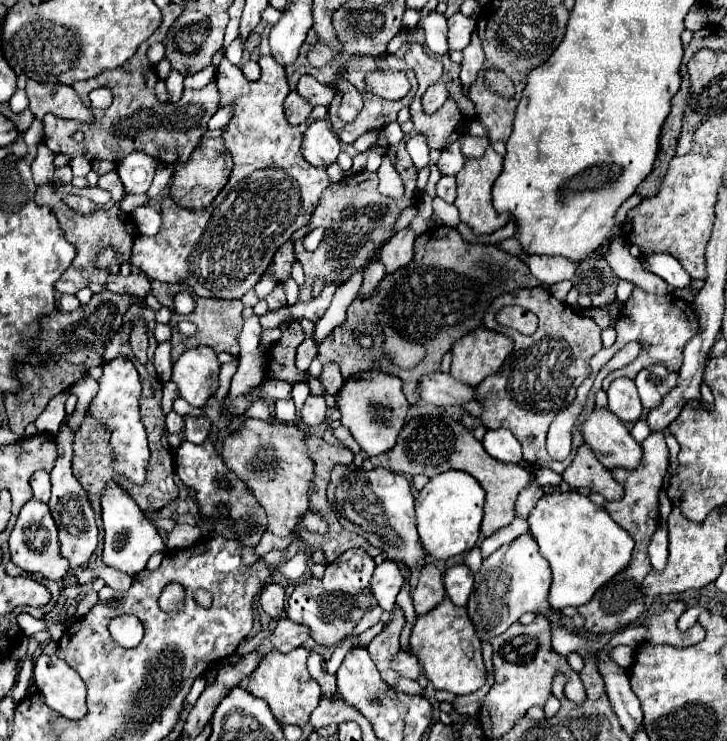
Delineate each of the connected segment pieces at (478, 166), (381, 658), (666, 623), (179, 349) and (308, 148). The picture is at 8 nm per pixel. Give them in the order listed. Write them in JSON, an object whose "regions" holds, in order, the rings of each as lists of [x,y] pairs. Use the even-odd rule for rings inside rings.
{"regions":[[[[488,146],[486,154],[482,158],[478,158],[478,160],[466,160],[464,168],[456,176],[456,180],[458,180],[458,198],[456,198],[454,206],[460,212],[460,220],[466,226],[470,226],[470,230],[476,236],[480,236],[480,234],[492,234],[498,228],[506,226],[508,220],[510,220],[508,212],[498,214],[494,210],[494,206],[492,206],[492,186],[494,186],[496,178],[500,176],[500,172],[502,172],[502,156],[492,146]]],[[[394,606],[392,610],[392,620],[384,626],[384,630],[368,644],[368,654],[372,656],[378,672],[380,672],[380,678],[384,680],[384,684],[388,684],[390,688],[396,688],[396,692],[404,692],[404,694],[420,694],[424,696],[424,690],[418,682],[412,682],[412,680],[406,680],[406,678],[400,678],[390,662],[392,662],[392,656],[400,650],[400,644],[398,644],[398,636],[400,636],[400,630],[404,626],[404,612],[400,606]]],[[[672,600],[664,610],[660,610],[658,614],[648,616],[642,622],[642,626],[650,628],[650,634],[646,636],[646,642],[650,642],[652,646],[656,646],[656,644],[692,646],[692,644],[698,644],[700,640],[704,640],[706,632],[700,626],[700,622],[690,626],[686,632],[678,630],[678,618],[684,612],[686,612],[686,604],[682,600]]],[[[196,298],[196,308],[192,314],[188,316],[182,316],[182,314],[176,314],[172,310],[172,318],[168,322],[168,326],[172,329],[171,336],[171,361],[172,364],[178,360],[178,357],[186,350],[196,348],[196,346],[210,346],[214,348],[216,352],[230,352],[230,354],[238,354],[238,334],[242,330],[242,310],[244,306],[241,300],[222,300],[217,298]],[[182,320],[188,320],[192,324],[196,324],[198,332],[194,336],[182,336],[176,328],[178,328],[178,322]]],[[[316,120],[308,126],[302,142],[302,154],[312,166],[328,168],[336,162],[340,152],[340,140],[330,128],[328,120]]]]}

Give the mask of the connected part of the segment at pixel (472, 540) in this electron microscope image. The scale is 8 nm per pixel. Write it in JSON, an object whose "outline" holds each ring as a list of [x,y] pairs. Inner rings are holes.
{"outline":[[[448,470],[430,478],[430,482],[420,490],[416,504],[416,528],[420,534],[422,548],[434,560],[448,560],[456,554],[474,548],[480,536],[482,508],[484,508],[484,488],[470,474],[460,470]]]}

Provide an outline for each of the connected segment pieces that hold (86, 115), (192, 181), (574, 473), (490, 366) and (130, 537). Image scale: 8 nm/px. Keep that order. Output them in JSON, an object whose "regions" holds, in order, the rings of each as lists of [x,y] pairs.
{"regions":[[[[28,80],[26,84],[26,96],[30,100],[30,110],[38,120],[44,118],[44,114],[54,114],[58,118],[72,118],[82,124],[94,122],[94,114],[90,108],[82,104],[78,94],[64,84],[40,84],[34,80]]],[[[202,138],[202,142],[194,148],[192,156],[184,164],[174,164],[174,174],[172,174],[172,184],[170,184],[170,196],[176,204],[192,210],[202,210],[206,208],[216,194],[224,188],[228,182],[232,170],[232,156],[226,150],[226,144],[222,138]]],[[[586,444],[578,448],[572,464],[562,472],[562,478],[572,488],[590,488],[606,500],[620,500],[624,496],[624,488],[612,478],[600,460],[596,460],[594,452]]],[[[480,326],[452,344],[450,374],[462,384],[478,386],[486,376],[500,370],[512,346],[508,336]]],[[[110,480],[110,484],[104,486],[104,492],[100,494],[100,506],[104,526],[104,564],[136,576],[140,570],[146,568],[146,562],[152,554],[166,548],[164,540],[160,538],[156,526],[144,516],[134,498],[118,482]]]]}

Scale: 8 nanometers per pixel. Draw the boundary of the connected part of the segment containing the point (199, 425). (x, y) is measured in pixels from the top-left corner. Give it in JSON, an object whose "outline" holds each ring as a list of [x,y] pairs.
{"outline":[[[184,416],[184,422],[186,422],[184,438],[188,442],[194,442],[194,444],[202,444],[212,430],[212,422],[208,416],[198,416],[198,418],[196,416]]]}

